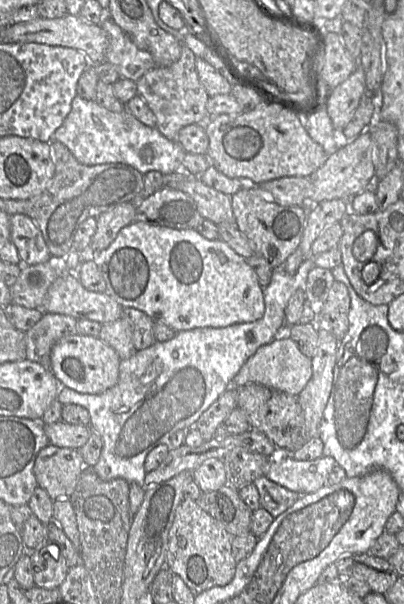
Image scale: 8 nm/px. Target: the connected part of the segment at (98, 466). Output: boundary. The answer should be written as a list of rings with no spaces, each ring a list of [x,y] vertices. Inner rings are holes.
[[[310,257],[303,260],[294,274],[273,271],[270,283],[263,289],[265,312],[257,321],[222,328],[203,327],[179,331],[169,341],[156,341],[149,348],[137,351],[129,359],[121,360],[117,384],[101,394],[82,394],[61,387],[57,400],[62,405],[74,404],[87,409],[90,414],[90,428],[103,441],[100,458],[92,467],[95,473],[103,480],[123,478],[129,483],[145,486],[144,463],[148,453],[158,445],[168,445],[172,435],[178,430],[194,427],[201,415],[232,386],[235,376],[257,349],[287,333],[285,308],[293,294],[304,288],[308,273],[314,266],[313,258]]]

